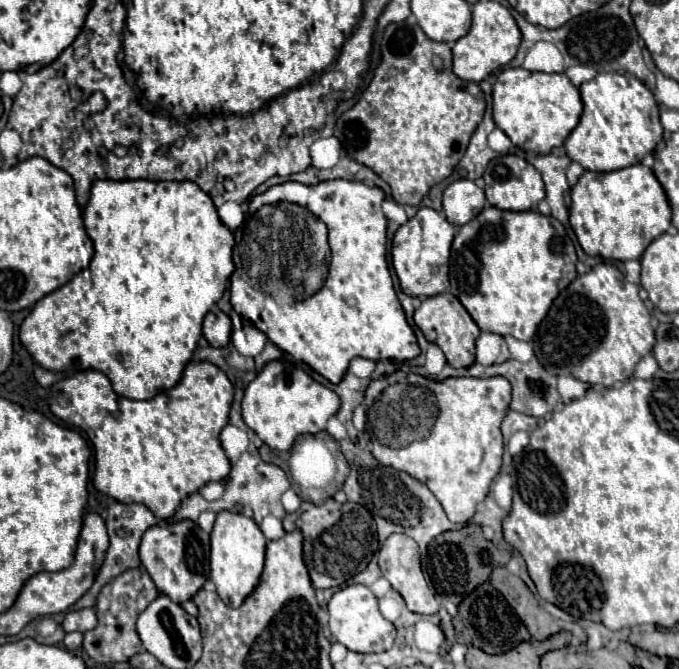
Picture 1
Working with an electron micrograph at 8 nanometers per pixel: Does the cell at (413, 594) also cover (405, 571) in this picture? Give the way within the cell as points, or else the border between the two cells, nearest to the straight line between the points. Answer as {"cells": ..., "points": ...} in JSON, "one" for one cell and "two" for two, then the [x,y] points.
{"cells":"one","points":[[408,583]]}

